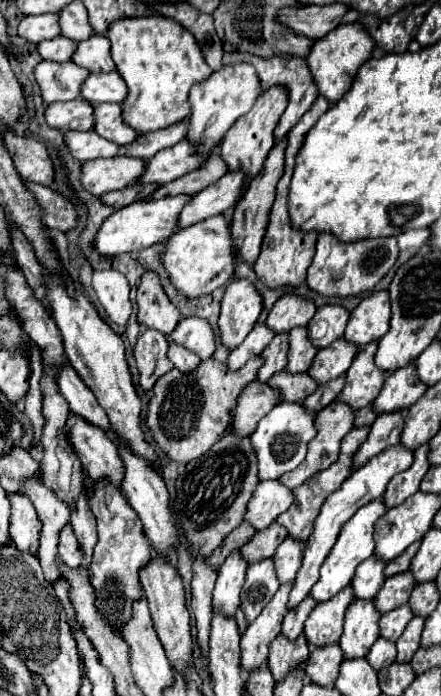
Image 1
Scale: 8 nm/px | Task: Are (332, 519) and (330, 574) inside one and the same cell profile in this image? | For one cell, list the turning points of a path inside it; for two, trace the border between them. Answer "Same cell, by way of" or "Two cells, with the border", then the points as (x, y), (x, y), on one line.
Two cells, with the border (310, 594), (314, 584), (319, 581), (320, 568), (323, 566), (325, 559), (331, 554), (343, 525), (361, 507), (383, 496)

